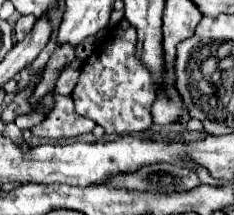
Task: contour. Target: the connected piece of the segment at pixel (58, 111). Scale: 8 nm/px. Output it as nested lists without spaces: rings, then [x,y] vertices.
[[[56,93],[54,95],[54,109],[40,125],[32,127],[32,133],[42,139],[60,139],[60,137],[70,139],[70,137],[90,133],[94,129],[94,125],[96,123],[92,123],[92,119],[76,115],[72,97]]]

